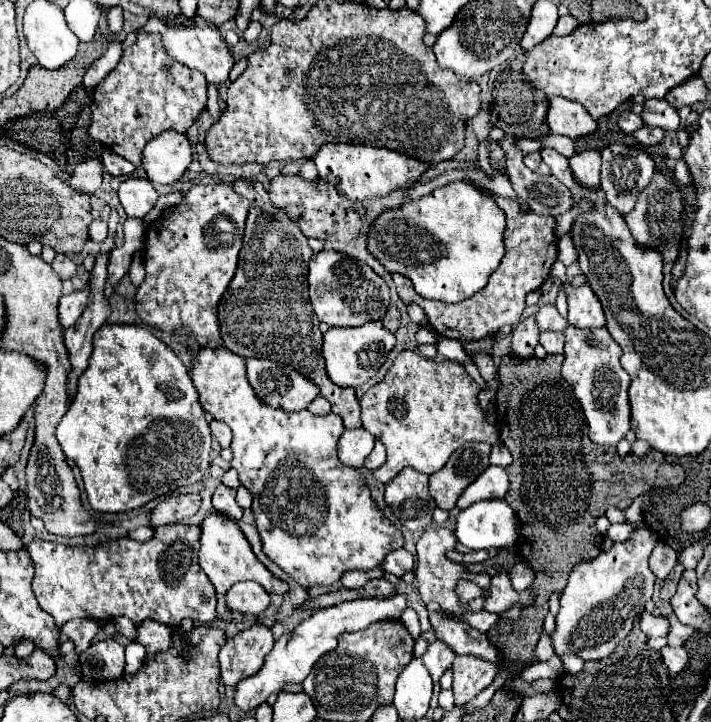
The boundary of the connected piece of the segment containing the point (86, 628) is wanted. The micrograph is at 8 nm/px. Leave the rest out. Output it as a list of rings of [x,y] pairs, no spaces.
[[[74,618],[62,626],[62,632],[74,642],[78,654],[82,654],[90,646],[90,640],[98,630],[100,630],[98,624],[90,618]]]

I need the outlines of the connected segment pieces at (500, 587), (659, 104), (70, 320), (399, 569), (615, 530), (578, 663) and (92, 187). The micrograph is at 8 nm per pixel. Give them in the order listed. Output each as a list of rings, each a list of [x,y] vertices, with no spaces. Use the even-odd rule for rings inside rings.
[[[502,572],[500,576],[492,578],[492,586],[488,590],[488,600],[486,600],[486,606],[484,610],[488,612],[494,612],[494,614],[502,614],[504,610],[508,610],[512,604],[516,602],[522,602],[528,606],[530,602],[530,594],[528,592],[516,592],[510,584],[510,578],[506,572]]]
[[[646,100],[642,110],[642,120],[648,126],[658,126],[666,132],[674,132],[680,126],[680,118],[676,108],[672,108],[666,100]]]
[[[88,284],[86,288],[82,288],[82,290],[74,290],[72,294],[60,298],[58,314],[60,314],[60,324],[62,324],[62,328],[70,328],[70,326],[80,318],[80,314],[82,314],[84,308],[86,308],[88,294],[90,294],[90,284]]]
[[[398,548],[398,550],[390,552],[390,554],[386,556],[384,564],[382,564],[382,568],[388,570],[388,572],[392,572],[394,576],[402,576],[404,572],[412,570],[412,566],[414,566],[414,558],[412,558],[412,554],[410,554],[408,550],[404,550],[404,548]]]
[[[626,522],[626,524],[614,524],[614,526],[610,526],[610,530],[606,532],[606,536],[608,536],[610,540],[614,540],[614,542],[624,542],[624,540],[630,536],[632,528],[638,526],[638,524],[642,524],[642,522],[636,522],[636,524],[632,524],[632,522]]]
[[[566,654],[561,657],[561,660],[564,671],[570,674],[577,674],[584,666],[584,660],[574,654]]]
[[[86,160],[82,164],[76,166],[74,174],[64,180],[66,186],[70,186],[76,192],[86,192],[86,194],[94,194],[100,188],[102,182],[102,164],[100,160]]]

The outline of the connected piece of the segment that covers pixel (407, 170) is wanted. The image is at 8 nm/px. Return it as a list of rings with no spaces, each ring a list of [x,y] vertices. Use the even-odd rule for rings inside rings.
[[[324,144],[314,156],[314,164],[318,168],[320,178],[332,184],[340,196],[358,202],[388,196],[394,190],[412,186],[420,178],[420,174],[428,170],[428,166],[422,166],[422,162],[410,156],[360,144]]]

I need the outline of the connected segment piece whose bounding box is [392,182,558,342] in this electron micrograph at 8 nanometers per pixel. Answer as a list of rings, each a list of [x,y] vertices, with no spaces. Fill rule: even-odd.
[[[470,182],[476,190],[480,190],[484,196],[494,198],[494,202],[504,210],[506,214],[506,230],[504,230],[504,248],[506,254],[500,262],[500,266],[492,272],[488,284],[478,290],[474,296],[458,302],[458,304],[444,304],[436,300],[426,300],[414,292],[412,282],[406,276],[394,274],[392,280],[396,284],[398,296],[402,302],[416,302],[422,306],[422,310],[428,316],[428,322],[432,328],[446,338],[456,338],[460,342],[468,340],[480,340],[486,336],[492,336],[500,326],[514,324],[520,320],[524,310],[524,296],[532,290],[538,290],[550,276],[550,268],[556,262],[558,250],[558,238],[556,238],[556,216],[538,216],[534,212],[522,212],[518,200],[504,198],[500,194],[494,194],[488,188],[482,188],[474,182]]]

